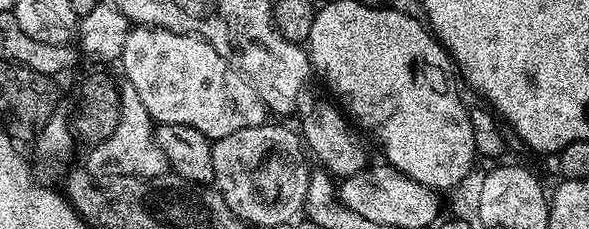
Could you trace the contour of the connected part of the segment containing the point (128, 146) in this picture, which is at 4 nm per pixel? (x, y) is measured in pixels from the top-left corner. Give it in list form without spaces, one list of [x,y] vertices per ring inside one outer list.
[[[119,85],[119,102],[121,103],[121,119],[117,123],[117,131],[109,135],[101,143],[90,146],[86,151],[85,168],[96,179],[112,177],[166,177],[169,173],[167,156],[155,138],[156,122],[152,121],[145,103],[141,103],[141,95],[132,85]]]

